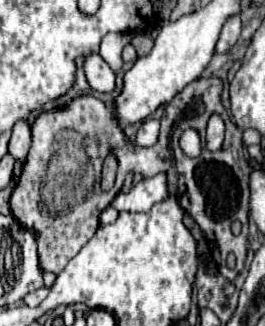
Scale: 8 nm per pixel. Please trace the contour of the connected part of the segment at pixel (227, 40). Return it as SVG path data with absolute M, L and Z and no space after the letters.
M229 18L229 22L225 22L225 26L221 30L221 36L219 36L219 42L217 42L217 52L219 54L229 52L237 44L239 34L241 34L241 20Z

